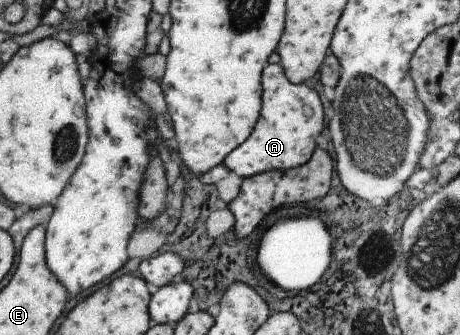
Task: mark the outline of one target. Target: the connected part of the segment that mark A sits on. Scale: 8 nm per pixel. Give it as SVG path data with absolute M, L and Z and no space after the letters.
M267 64L265 68L262 69L261 75L262 75L262 97L261 97L262 103L257 123L254 125L252 133L248 135L248 138L245 141L242 141L242 143L240 143L240 145L238 145L238 147L236 147L227 157L224 157L224 161L222 161L223 166L226 167L228 171L230 171L231 173L236 173L238 177L242 177L243 179L253 177L258 173L263 173L266 171L296 169L300 167L300 165L306 164L306 161L308 161L308 159L310 159L310 157L313 155L313 151L316 147L314 139L316 136L320 134L324 125L323 109L320 103L320 99L318 97L318 93L316 93L316 91L313 91L312 89L310 89L310 87L307 87L306 85L303 84L290 83L290 81L286 79L286 75L284 75L284 69L282 69L282 67L279 64Z

